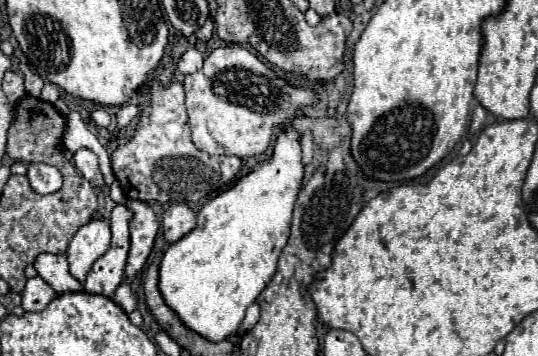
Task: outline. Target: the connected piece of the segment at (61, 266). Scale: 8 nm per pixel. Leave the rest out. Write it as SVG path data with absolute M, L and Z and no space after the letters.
M42 253L40 257L36 257L34 267L38 271L38 275L58 293L70 293L70 291L82 291L82 283L72 277L70 273L70 265L66 255L50 255L50 253Z

